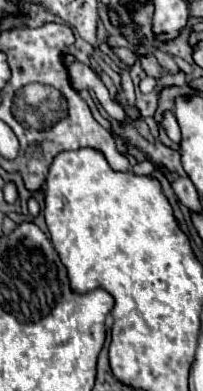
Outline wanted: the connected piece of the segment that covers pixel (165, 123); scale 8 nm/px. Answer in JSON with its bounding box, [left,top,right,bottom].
[160,111,180,143]

